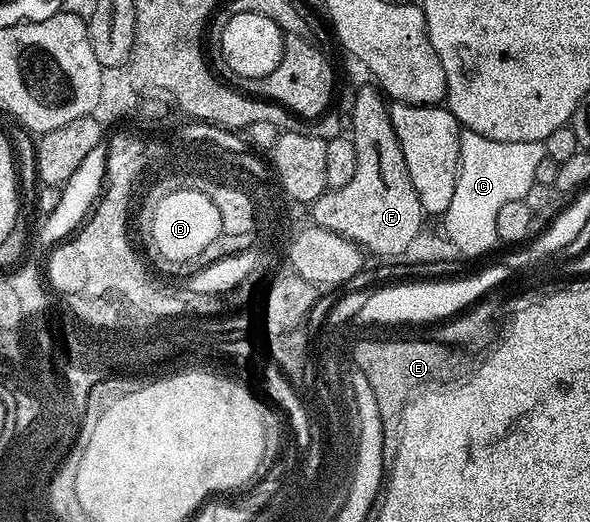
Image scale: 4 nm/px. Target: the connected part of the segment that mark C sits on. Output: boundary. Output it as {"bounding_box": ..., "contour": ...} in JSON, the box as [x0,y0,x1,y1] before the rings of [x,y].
{"bounding_box":[443,131,545,258],"contour":[[[470,131],[461,134],[461,166],[455,179],[455,195],[443,214],[443,233],[462,258],[481,257],[499,245],[495,222],[499,211],[512,201],[524,201],[536,186],[535,171],[545,155],[540,141],[503,143]]]}

